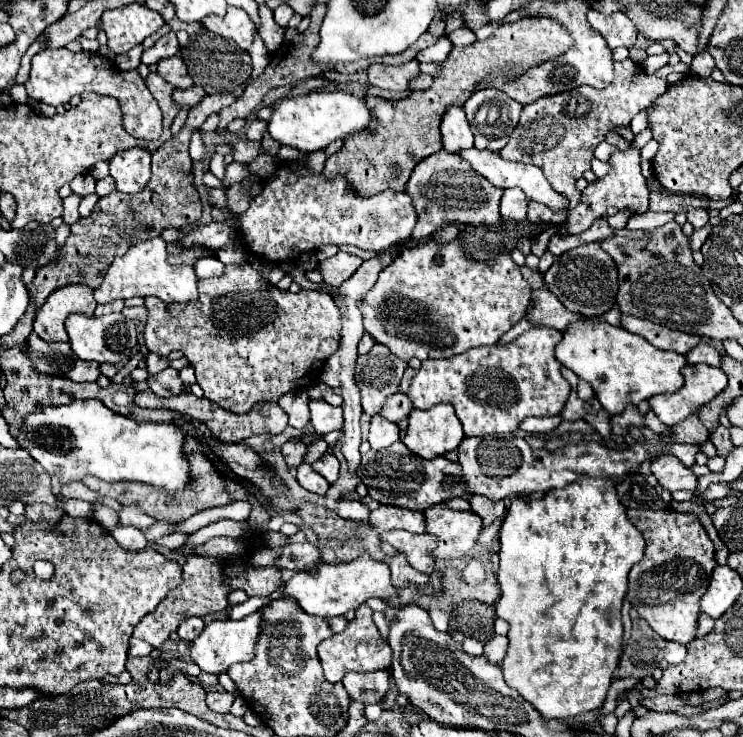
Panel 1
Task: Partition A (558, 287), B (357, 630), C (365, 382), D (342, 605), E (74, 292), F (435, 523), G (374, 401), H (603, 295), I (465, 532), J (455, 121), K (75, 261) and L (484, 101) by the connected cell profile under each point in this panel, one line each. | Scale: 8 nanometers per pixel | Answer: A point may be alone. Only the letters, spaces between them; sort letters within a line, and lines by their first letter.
A H
B
C G
D
E
F I
J
K
L

